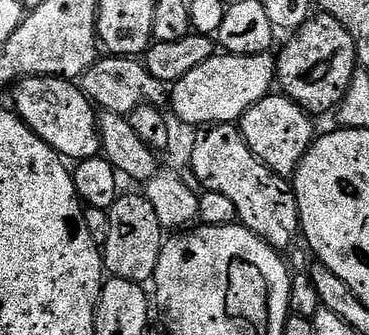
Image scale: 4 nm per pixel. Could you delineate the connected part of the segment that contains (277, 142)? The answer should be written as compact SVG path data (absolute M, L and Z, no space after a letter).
M271 92L264 100L252 104L240 120L240 129L248 148L272 172L283 176L293 175L300 160L314 142L315 119L282 92Z

